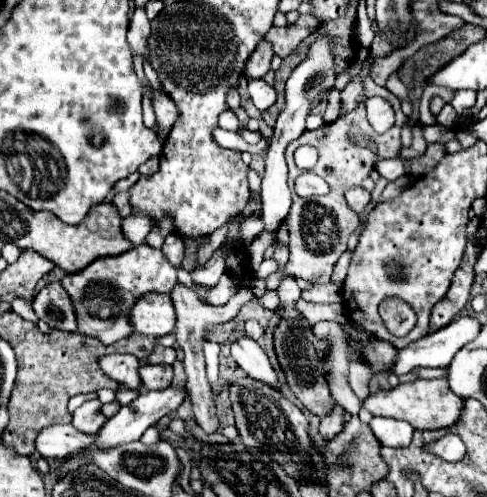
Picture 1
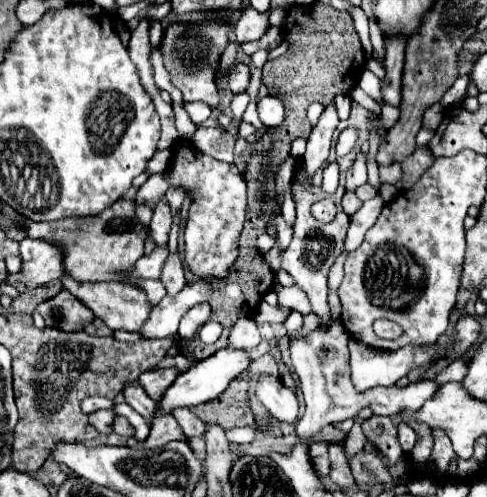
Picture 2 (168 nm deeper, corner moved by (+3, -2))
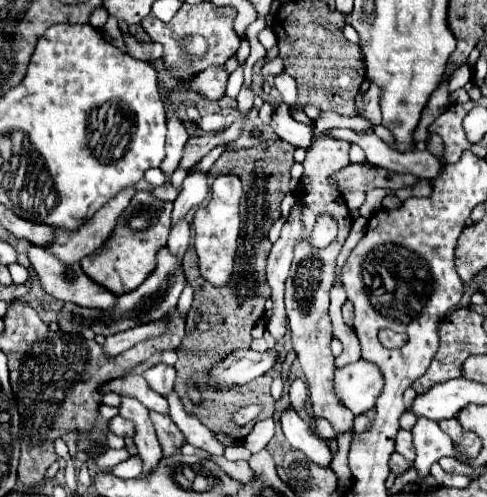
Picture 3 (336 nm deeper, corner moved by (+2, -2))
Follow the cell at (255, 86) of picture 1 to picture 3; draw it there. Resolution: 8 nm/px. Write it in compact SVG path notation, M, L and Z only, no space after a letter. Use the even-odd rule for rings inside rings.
M280 103L274 111L272 111L272 119L270 119L270 127L274 129L274 133L296 145L296 147L304 147L308 149L310 147L310 139L312 139L312 129L300 121L296 121L292 115L290 115L290 107L286 103Z

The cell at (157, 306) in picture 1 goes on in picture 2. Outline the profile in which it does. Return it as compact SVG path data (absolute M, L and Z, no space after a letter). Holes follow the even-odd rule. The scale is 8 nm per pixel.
M65 275L61 279L61 283L63 283L65 291L73 293L85 307L89 307L113 331L117 331L117 329L139 331L139 327L147 321L147 317L151 313L151 303L147 301L145 293L141 289L133 287L131 283L117 283L117 281L109 281L109 283L77 283L69 275Z

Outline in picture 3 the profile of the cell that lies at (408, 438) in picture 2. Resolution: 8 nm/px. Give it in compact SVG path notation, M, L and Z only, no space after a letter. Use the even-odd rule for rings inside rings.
M418 419L412 429L412 441L416 451L414 467L420 473L420 479L430 473L430 467L440 457L456 457L450 437L438 427L438 423L430 419Z

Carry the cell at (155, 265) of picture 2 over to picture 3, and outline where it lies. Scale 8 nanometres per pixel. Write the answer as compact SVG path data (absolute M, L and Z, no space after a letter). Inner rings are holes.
M194 173L184 179L184 189L174 201L174 211L172 211L172 227L194 207L200 205L208 195L208 185L206 185L206 173Z

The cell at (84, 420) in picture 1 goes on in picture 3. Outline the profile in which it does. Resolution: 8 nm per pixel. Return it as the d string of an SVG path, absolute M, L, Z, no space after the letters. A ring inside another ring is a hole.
M116 415L114 419L110 419L108 429L118 435L118 437L132 437L134 435L134 423L130 423L128 419L122 419L120 415Z

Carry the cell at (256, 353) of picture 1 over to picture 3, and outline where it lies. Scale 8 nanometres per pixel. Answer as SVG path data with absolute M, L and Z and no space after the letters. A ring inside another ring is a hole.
M288 407L282 411L280 423L282 423L282 431L284 431L288 443L294 449L304 451L318 465L324 465L324 467L330 465L332 455L330 455L328 447L310 431L308 423L304 423L300 419L300 415L294 411L294 407Z

